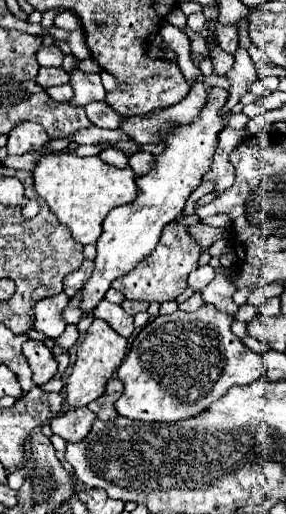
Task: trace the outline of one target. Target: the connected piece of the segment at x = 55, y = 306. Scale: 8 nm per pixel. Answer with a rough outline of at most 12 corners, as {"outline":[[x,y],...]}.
{"outline":[[64,293],[38,301],[34,329],[60,337],[66,329]]}

